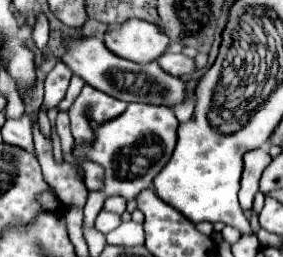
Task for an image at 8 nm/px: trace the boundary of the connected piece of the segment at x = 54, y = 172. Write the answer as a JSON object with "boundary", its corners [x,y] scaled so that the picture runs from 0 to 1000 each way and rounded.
{"boundary":[[[120,514],[120,560],[127,560],[127,607],[148,646],[155,700],[177,732],[205,732],[205,770],[219,794],[290,809],[304,778],[304,724],[276,700],[261,654],[247,630],[198,638],[184,607],[184,553],[163,545],[141,514]]]}

